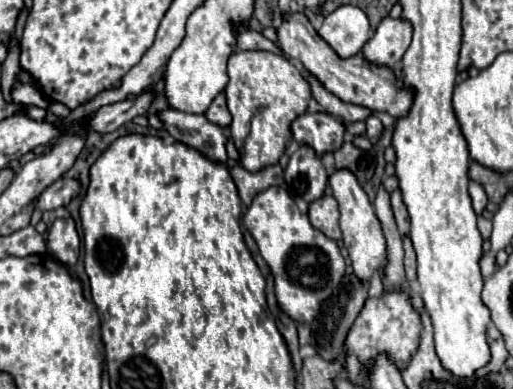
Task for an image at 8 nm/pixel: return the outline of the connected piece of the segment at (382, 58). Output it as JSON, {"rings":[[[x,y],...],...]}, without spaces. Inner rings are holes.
{"rings":[[[385,17],[377,27],[375,35],[361,49],[361,55],[369,63],[393,69],[401,55],[405,53],[405,47],[409,47],[409,35],[411,35],[409,23]]]}

